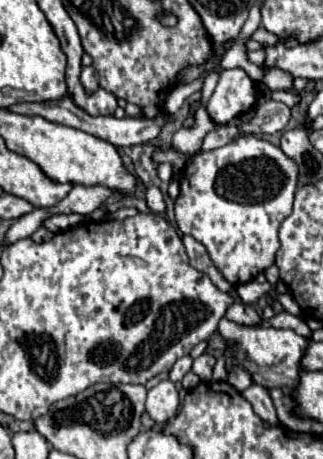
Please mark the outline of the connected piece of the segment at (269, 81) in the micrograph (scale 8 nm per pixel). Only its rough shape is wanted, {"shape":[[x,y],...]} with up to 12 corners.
{"shape":[[269,69],[263,77],[271,91],[291,89],[293,77]]}

